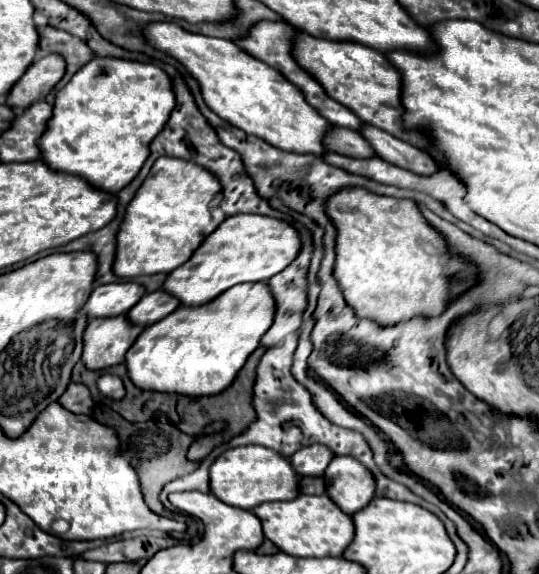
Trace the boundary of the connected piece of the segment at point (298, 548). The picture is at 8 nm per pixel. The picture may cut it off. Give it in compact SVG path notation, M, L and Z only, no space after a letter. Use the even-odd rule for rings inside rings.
M300 494L288 502L266 502L254 508L262 520L264 536L272 540L282 552L298 558L324 558L342 556L354 538L354 522L342 512L328 494Z

